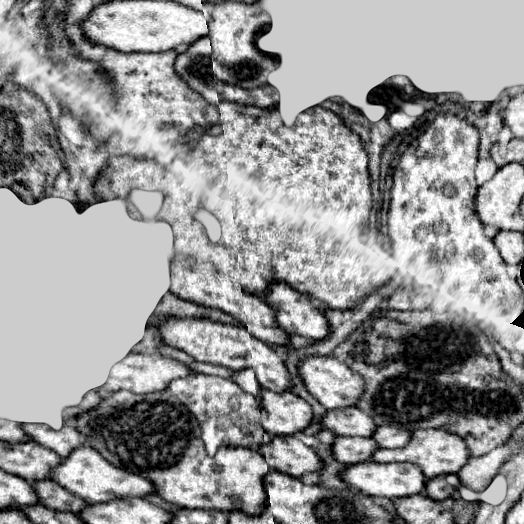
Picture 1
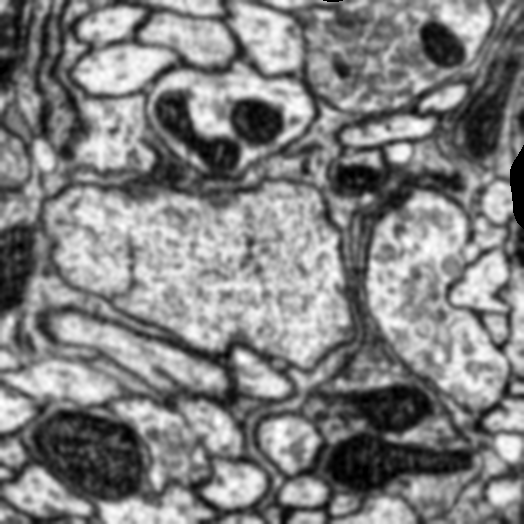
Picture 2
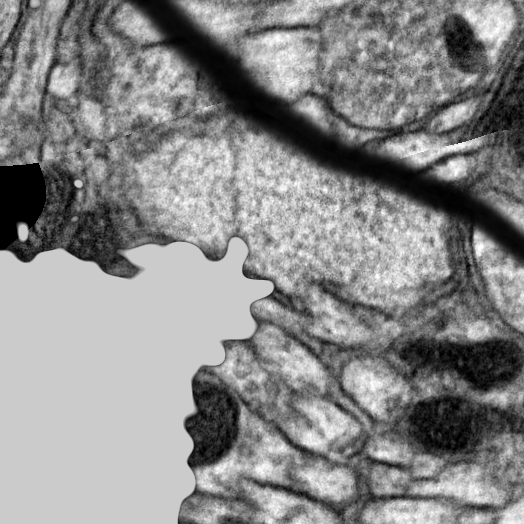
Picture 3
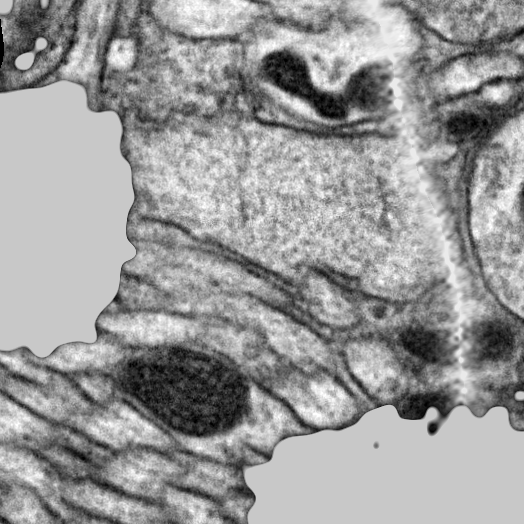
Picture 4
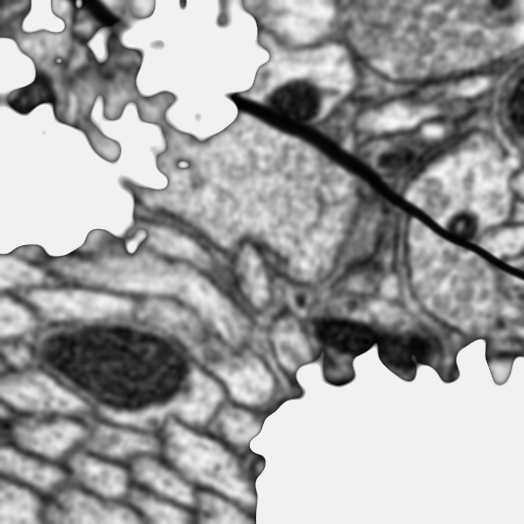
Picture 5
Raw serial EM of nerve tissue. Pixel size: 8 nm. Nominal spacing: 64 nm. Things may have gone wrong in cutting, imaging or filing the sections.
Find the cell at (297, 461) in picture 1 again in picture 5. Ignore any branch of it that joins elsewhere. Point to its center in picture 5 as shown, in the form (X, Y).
(238, 426)

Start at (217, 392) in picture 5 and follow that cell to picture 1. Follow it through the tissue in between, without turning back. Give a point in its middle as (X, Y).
(151, 434)

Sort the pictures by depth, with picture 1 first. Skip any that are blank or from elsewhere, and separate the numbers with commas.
1, 2, 3, 4, 5

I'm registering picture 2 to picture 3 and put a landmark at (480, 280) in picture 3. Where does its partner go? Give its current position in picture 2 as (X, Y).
(377, 331)

